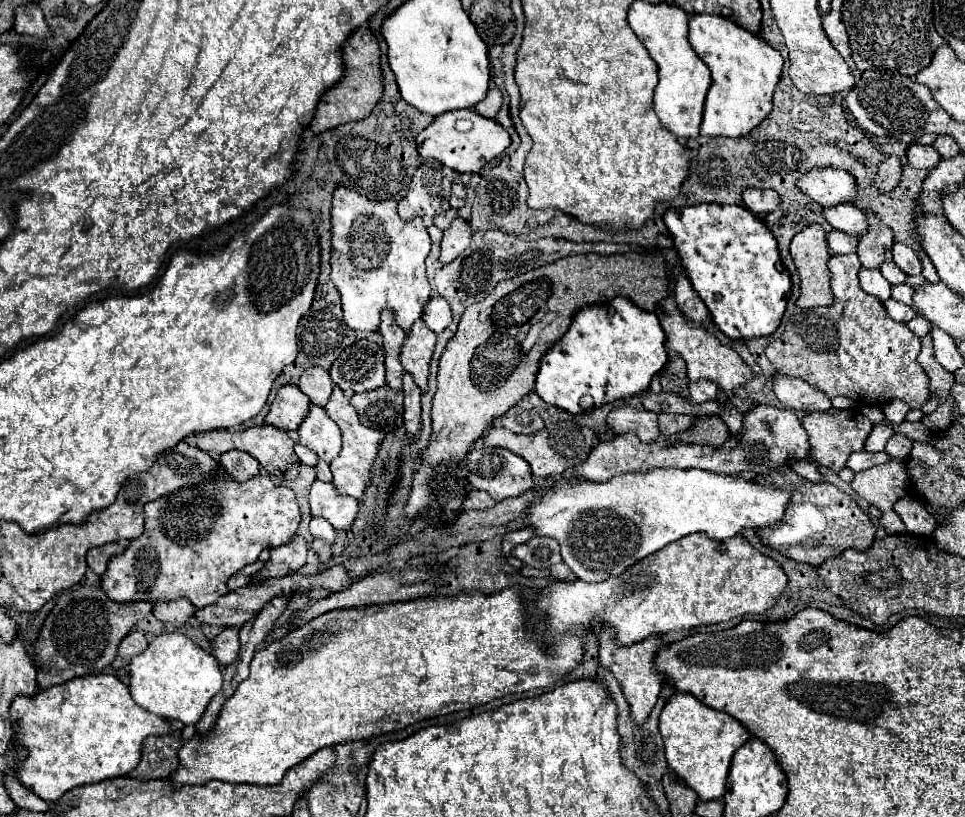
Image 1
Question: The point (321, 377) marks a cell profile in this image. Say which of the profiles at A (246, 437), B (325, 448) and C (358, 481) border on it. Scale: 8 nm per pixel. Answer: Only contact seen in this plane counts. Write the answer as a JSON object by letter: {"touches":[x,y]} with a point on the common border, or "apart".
{"A":"apart","B":{"touches":[316,404]},"C":{"touches":[329,395]}}

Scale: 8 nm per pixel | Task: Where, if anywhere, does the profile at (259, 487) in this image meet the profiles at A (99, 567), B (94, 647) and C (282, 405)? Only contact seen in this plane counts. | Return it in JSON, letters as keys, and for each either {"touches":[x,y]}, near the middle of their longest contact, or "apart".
{"A":{"touches":[109,559]},"B":{"touches":[120,601]},"C":"apart"}

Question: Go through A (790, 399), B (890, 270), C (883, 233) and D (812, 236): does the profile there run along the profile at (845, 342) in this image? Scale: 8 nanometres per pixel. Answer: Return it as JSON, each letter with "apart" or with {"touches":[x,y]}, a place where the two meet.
{"A":{"touches":[805,382]},"B":"apart","C":{"touches":[858,259]},"D":{"touches":[829,286]}}

